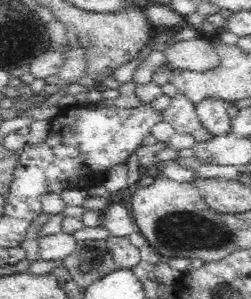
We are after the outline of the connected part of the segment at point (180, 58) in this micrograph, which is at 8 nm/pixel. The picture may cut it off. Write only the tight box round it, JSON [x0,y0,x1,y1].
[163,38,220,71]

